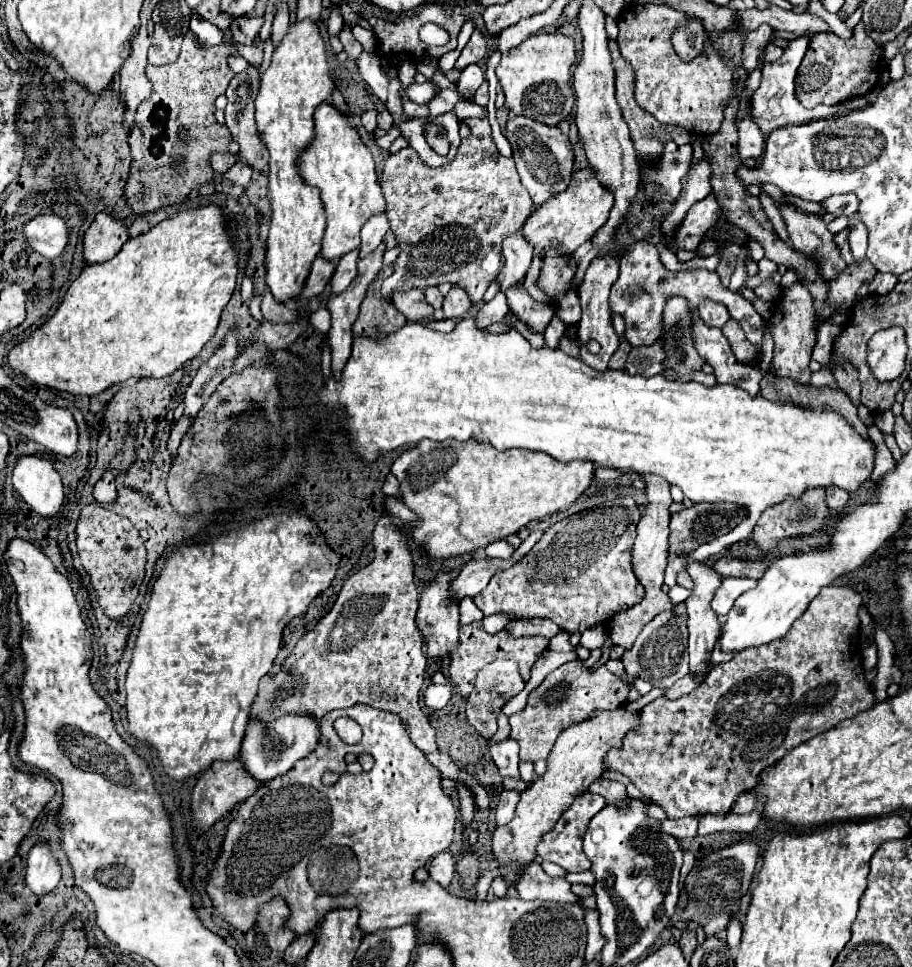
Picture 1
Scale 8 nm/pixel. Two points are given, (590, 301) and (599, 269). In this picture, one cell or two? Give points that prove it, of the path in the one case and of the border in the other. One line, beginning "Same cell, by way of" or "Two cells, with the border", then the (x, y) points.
Same cell, by way of (603, 287)

